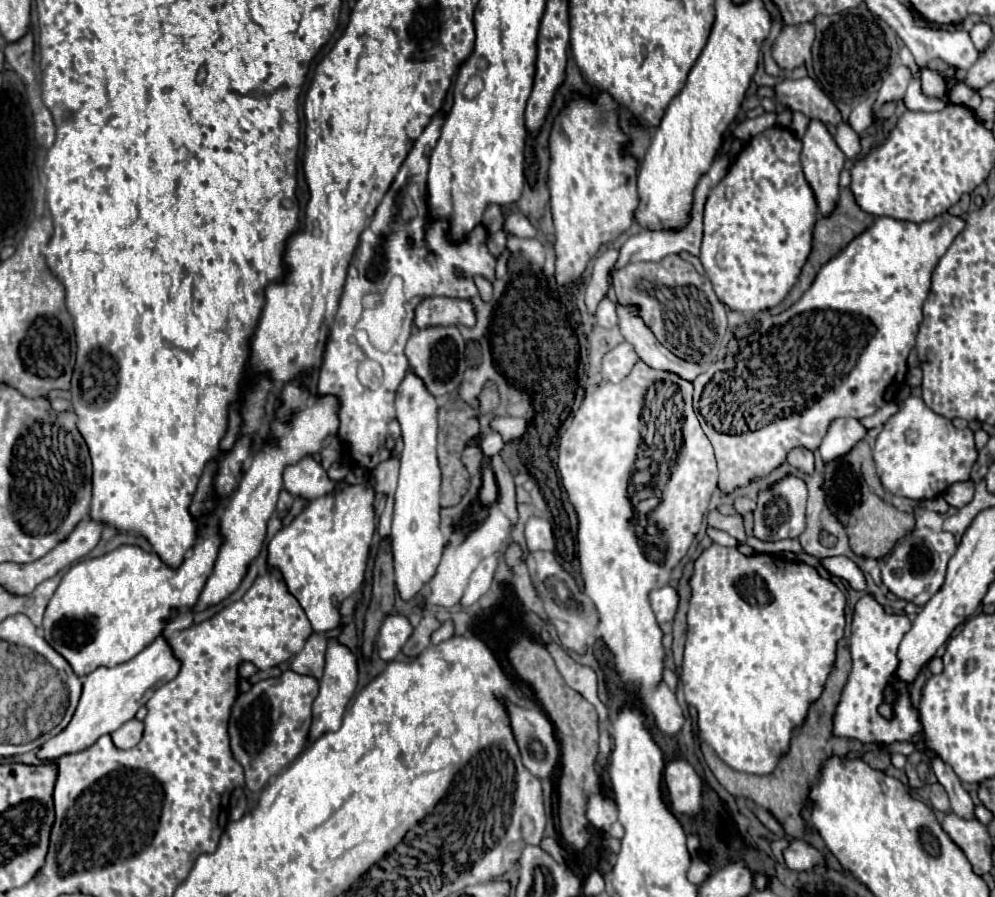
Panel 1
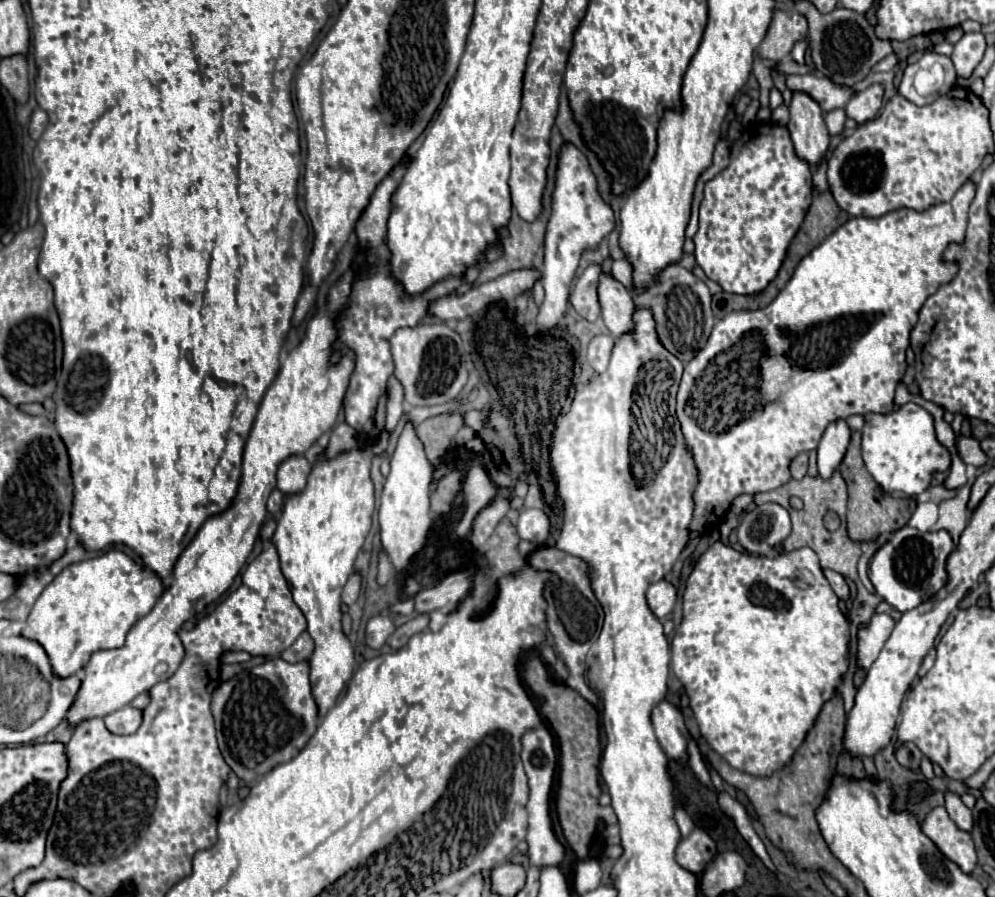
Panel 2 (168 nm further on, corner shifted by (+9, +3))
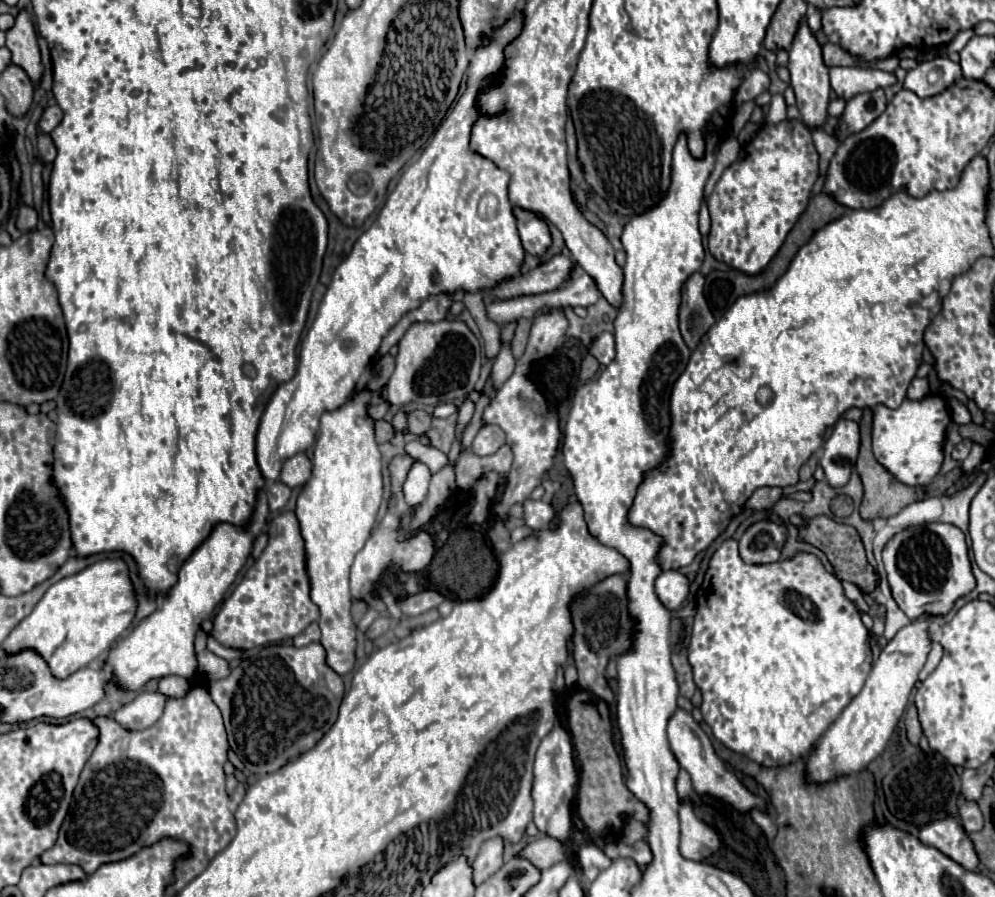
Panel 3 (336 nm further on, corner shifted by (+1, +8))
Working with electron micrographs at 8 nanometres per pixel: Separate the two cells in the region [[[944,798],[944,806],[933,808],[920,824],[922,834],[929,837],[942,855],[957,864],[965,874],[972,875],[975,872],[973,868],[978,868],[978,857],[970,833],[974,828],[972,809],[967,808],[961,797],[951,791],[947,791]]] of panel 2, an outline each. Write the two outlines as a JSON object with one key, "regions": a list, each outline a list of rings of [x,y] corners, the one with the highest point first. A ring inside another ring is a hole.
{"regions":[[[[947,791],[944,798],[944,806],[951,820],[953,820],[959,830],[970,833],[974,828],[972,809],[967,808],[961,801],[961,797],[951,791]]],[[[945,806],[933,808],[920,828],[942,855],[957,864],[965,874],[974,874],[973,868],[978,868],[978,857],[971,833],[957,828]]]]}

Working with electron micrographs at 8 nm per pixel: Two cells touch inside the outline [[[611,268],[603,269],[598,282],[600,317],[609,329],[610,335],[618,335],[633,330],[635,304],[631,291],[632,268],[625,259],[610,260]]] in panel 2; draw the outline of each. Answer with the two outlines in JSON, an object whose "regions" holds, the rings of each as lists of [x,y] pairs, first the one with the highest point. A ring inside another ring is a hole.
{"regions":[[[[625,259],[610,260],[610,265],[613,265],[613,266],[611,266],[611,268],[608,268],[608,272],[610,272],[618,282],[621,282],[623,286],[626,286],[629,289],[629,291],[631,291],[632,268],[629,262],[626,262]]],[[[605,269],[599,276],[597,292],[600,317],[610,335],[617,339],[618,335],[633,330],[632,317],[636,306],[632,292]]]]}

